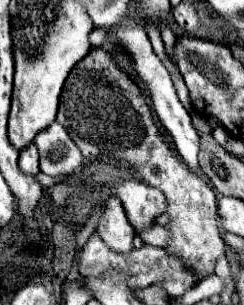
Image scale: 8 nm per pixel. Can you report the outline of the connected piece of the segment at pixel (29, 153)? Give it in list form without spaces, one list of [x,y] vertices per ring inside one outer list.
[[[34,144],[26,146],[22,152],[20,152],[20,170],[22,172],[28,172],[28,174],[38,174],[40,168],[38,168],[38,150]]]

